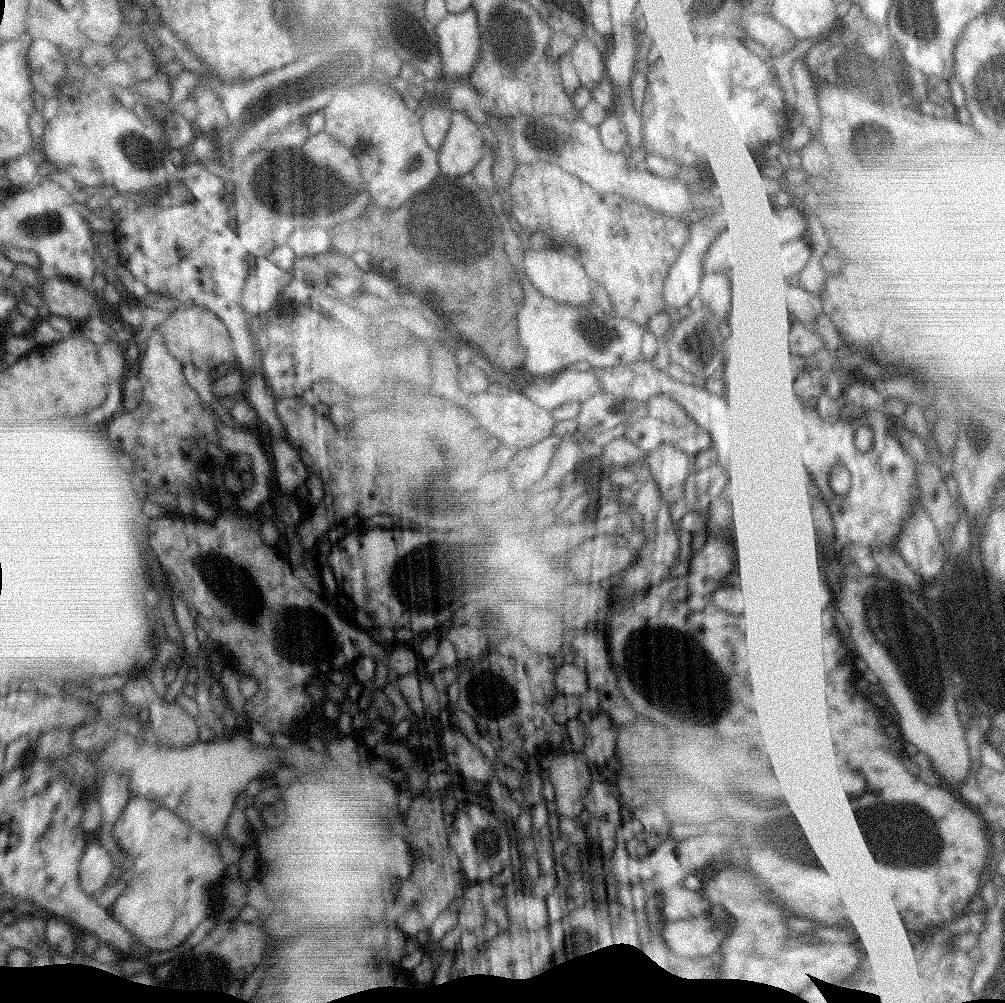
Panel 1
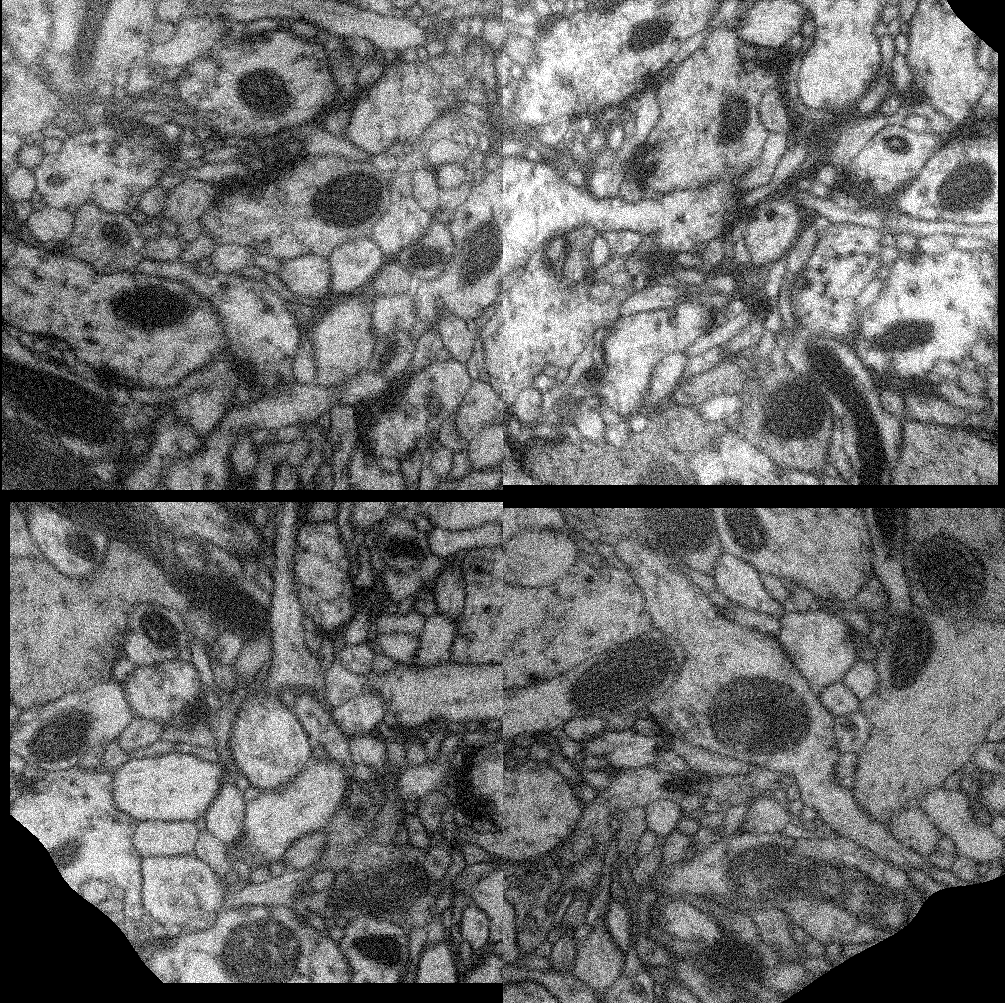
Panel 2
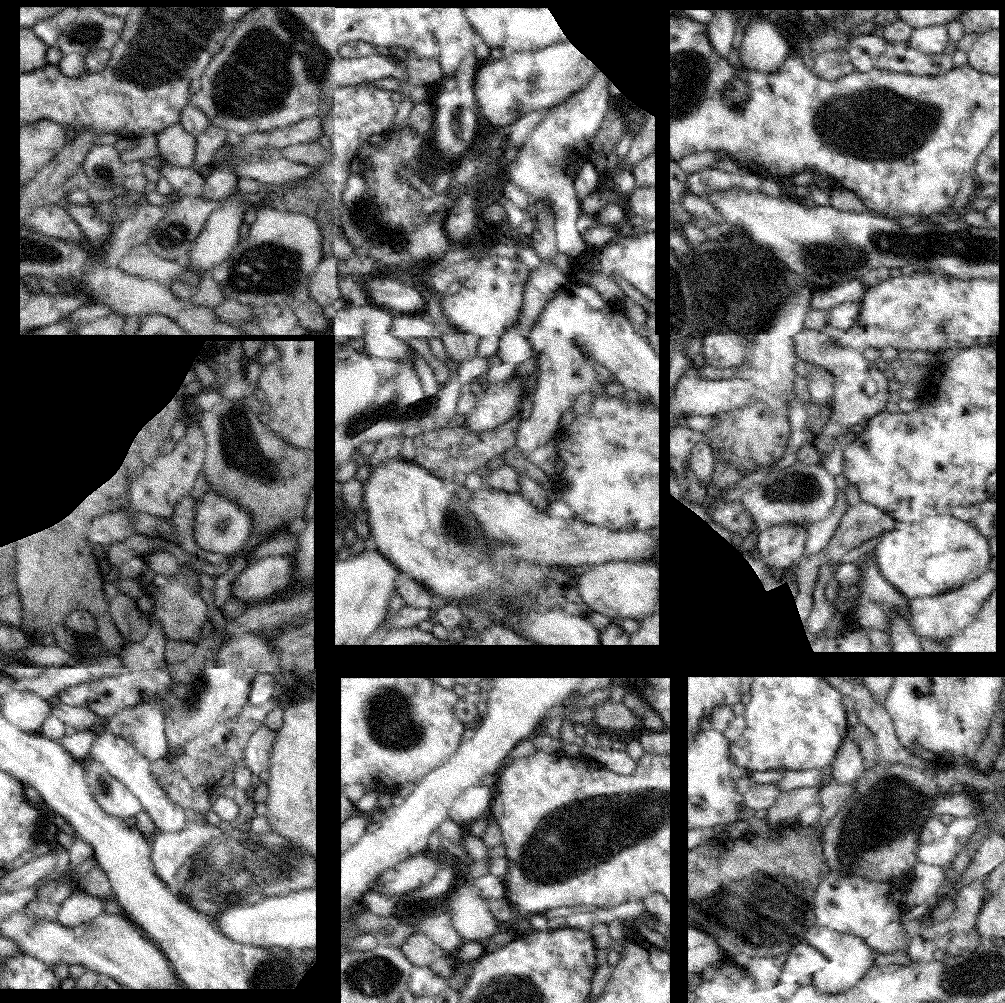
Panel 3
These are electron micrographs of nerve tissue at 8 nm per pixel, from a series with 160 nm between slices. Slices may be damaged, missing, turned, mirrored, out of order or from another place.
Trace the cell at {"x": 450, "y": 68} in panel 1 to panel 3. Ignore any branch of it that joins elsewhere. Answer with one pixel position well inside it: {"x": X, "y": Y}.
{"x": 213, "y": 686}

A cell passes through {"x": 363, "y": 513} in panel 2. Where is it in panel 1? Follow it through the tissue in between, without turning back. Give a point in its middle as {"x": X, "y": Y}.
{"x": 663, "y": 408}

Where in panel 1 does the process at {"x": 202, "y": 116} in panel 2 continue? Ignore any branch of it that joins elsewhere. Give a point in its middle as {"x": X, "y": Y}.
{"x": 482, "y": 844}

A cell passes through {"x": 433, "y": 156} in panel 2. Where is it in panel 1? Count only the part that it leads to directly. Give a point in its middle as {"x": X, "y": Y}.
{"x": 252, "y": 601}

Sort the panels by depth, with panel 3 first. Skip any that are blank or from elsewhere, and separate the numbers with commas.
3, 1, 2

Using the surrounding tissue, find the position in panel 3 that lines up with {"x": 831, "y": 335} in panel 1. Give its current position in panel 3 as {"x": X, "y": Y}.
{"x": 369, "y": 356}

